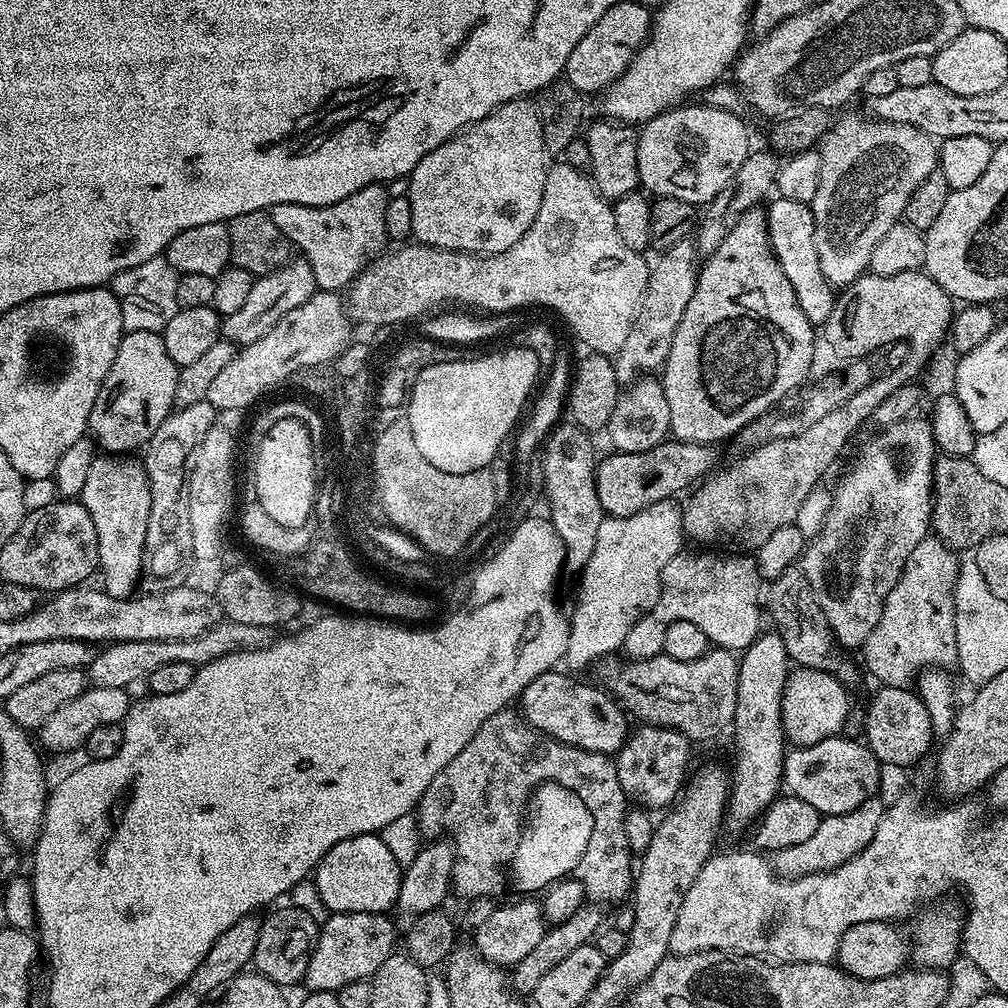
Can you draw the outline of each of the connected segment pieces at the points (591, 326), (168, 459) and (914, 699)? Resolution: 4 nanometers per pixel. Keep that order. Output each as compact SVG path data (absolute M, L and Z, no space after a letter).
M563 162L553 163L549 167L546 190L542 194L542 206L538 206L538 218L534 218L530 230L526 230L526 234L522 234L522 238L518 242L514 242L514 246L510 246L510 250L500 252L497 256L481 256L470 252L451 252L445 248L432 248L428 244L419 242L408 242L396 249L398 249L397 252L390 253L391 251L389 251L387 254L373 260L350 285L355 291L353 304L355 305L356 315L363 317L364 320L396 320L404 316L411 316L412 313L424 312L425 309L432 308L442 302L448 304L451 300L461 300L463 304L474 304L477 307L493 309L511 308L516 304L531 305L532 303L541 303L542 306L546 306L553 313L556 311L572 327L573 334L585 344L585 349L605 354L619 352L622 342L626 342L626 334L630 334L630 326L634 322L636 312L640 308L640 299L648 285L650 271L649 261L644 261L640 257L643 255L638 254L637 249L626 246L626 242L622 242L622 234L618 234L618 226L614 222L612 204L597 192L596 185L592 183L584 172L574 170L574 166Z
M207 400L180 406L154 430L142 452L142 465L148 475L150 516L146 529L143 571L158 579L172 576L192 556L190 542L190 510L188 509L188 474L190 461L199 452L202 438L217 423L217 409Z
M911 687L875 689L872 701L868 704L868 713L864 716L864 732L868 749L876 755L881 765L893 764L896 768L908 768L916 764L932 748L934 733L930 714L922 698Z

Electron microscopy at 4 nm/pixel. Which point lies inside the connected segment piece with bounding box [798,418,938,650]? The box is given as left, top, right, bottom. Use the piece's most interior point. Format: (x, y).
(882, 508)

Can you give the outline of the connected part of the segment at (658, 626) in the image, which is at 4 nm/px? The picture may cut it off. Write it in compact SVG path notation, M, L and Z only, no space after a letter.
M700 550L704 552L694 552L692 554L687 554L687 552L681 552L678 555L675 555L674 558L670 560L663 567L663 572L660 575L660 590L659 590L659 598L658 602L655 603L655 606L652 607L650 612L647 612L642 618L638 620L630 628L630 633L624 639L624 647L623 651L625 654L627 653L629 659L644 659L646 657L654 657L659 656L663 653L663 648L665 644L665 632L668 629L668 626L673 624L674 622L684 621L691 622L694 626L698 626L700 630L704 634L706 634L709 643L714 645L715 647L725 648L731 652L741 652L748 648L749 645L756 640L756 637L759 636L762 625L760 625L760 612L762 616L762 588L760 592L760 587L762 587L762 581L760 575L758 574L757 564L755 557L748 555L744 552L737 552L734 550Z

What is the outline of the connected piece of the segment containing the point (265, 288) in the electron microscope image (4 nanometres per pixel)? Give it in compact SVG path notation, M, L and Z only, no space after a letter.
M303 258L293 259L287 266L272 272L269 276L253 279L250 295L242 305L242 310L223 317L223 339L237 346L258 342L262 334L269 332L283 316L290 314L290 310L302 306L302 302L306 302L316 291L318 289L314 282L314 274L308 261Z

